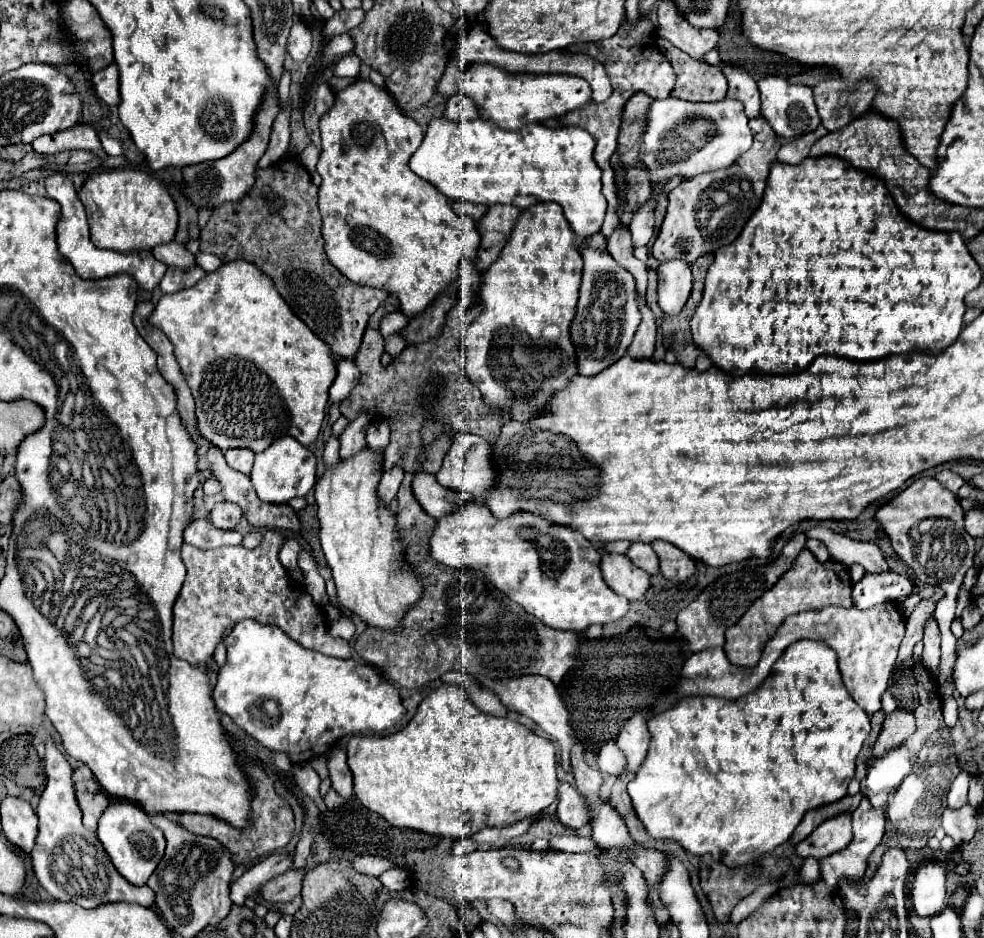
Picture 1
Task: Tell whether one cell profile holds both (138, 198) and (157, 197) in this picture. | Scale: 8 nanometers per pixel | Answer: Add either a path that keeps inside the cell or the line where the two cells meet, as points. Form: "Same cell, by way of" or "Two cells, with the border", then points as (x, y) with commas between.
Same cell, by way of (147, 198)

